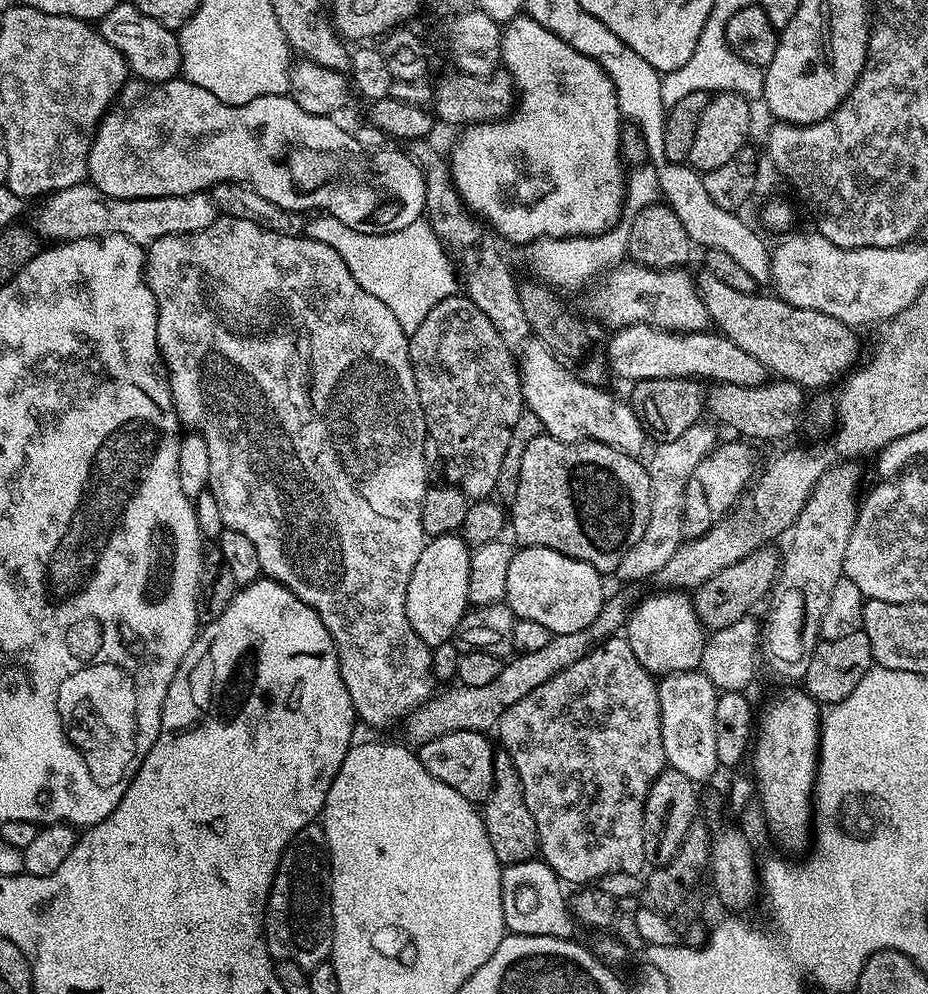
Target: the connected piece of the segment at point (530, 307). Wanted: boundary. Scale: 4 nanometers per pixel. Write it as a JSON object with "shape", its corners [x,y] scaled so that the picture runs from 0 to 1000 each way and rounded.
{"shape":[[[569,280],[566,286],[564,283],[559,287],[559,292],[563,312],[567,312],[570,335],[577,341],[583,342],[593,352],[593,356],[597,356],[600,364],[610,368],[610,372],[617,374],[627,384],[643,388],[654,387],[655,378],[657,379],[656,366],[649,353],[648,344],[645,346],[642,343],[652,341],[652,331],[645,325],[639,324],[637,321],[628,322],[623,315],[615,314],[598,298],[600,295],[592,287],[577,280]]]}

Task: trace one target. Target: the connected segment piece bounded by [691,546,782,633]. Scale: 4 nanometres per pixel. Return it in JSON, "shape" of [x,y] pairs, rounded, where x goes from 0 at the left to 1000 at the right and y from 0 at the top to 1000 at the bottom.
{"shape":[[[832,549],[815,551],[804,561],[791,565],[791,569],[782,569],[769,577],[769,581],[761,581],[756,590],[746,597],[746,609],[752,618],[754,627],[764,637],[778,634],[778,630],[787,630],[795,626],[795,622],[807,619],[815,607],[822,605],[832,595],[832,589],[841,577],[842,556]]]}

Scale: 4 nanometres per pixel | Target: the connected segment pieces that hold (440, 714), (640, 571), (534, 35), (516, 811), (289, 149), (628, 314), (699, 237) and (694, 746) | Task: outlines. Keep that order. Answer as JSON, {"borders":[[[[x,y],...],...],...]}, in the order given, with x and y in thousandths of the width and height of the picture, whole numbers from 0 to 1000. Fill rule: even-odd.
{"borders":[[[[664,596],[652,603],[649,614],[644,614],[644,622],[640,622],[640,626],[636,626],[636,630],[631,630],[631,634],[619,634],[619,638],[606,638],[605,640],[596,639],[593,646],[588,646],[588,650],[580,654],[571,654],[570,656],[561,656],[553,659],[553,664],[542,669],[537,678],[537,682],[532,682],[532,686],[528,686],[525,690],[502,690],[492,687],[491,692],[483,692],[480,696],[471,695],[464,704],[461,704],[455,710],[450,710],[444,716],[441,716],[434,725],[433,733],[440,739],[439,747],[444,751],[452,751],[463,746],[468,742],[476,742],[476,738],[485,738],[489,734],[511,734],[512,736],[525,737],[526,732],[533,733],[539,727],[541,718],[545,714],[550,714],[550,710],[554,710],[554,706],[558,706],[558,702],[565,702],[567,698],[571,698],[571,694],[578,694],[584,686],[588,686],[605,676],[610,670],[616,670],[619,666],[623,666],[623,662],[627,662],[633,656],[643,652],[651,644],[665,639],[676,629],[679,619],[679,607],[677,608],[677,600],[672,596]]],[[[751,425],[738,433],[734,439],[725,443],[717,443],[708,446],[703,460],[696,463],[698,480],[700,481],[700,521],[696,521],[696,533],[692,533],[692,541],[670,557],[670,565],[666,565],[662,576],[663,582],[668,584],[694,584],[706,580],[713,569],[726,558],[726,553],[738,542],[735,533],[735,501],[737,490],[748,477],[748,469],[756,465],[756,461],[763,458],[774,446],[772,435],[766,431],[766,426]]],[[[559,14],[542,25],[539,34],[539,58],[541,68],[552,75],[552,85],[560,92],[560,102],[556,110],[548,112],[538,123],[511,125],[501,128],[496,137],[496,146],[485,156],[485,174],[487,183],[496,195],[497,201],[510,217],[516,219],[527,230],[530,229],[539,237],[544,237],[552,245],[568,247],[575,241],[589,237],[643,237],[663,229],[670,217],[672,208],[672,190],[675,188],[675,173],[668,159],[668,126],[670,116],[664,101],[664,91],[650,69],[636,57],[629,56],[616,48],[615,43],[599,37],[593,30],[586,29],[568,14]]],[[[542,755],[536,756],[532,763],[532,791],[526,804],[520,806],[519,820],[528,851],[532,851],[532,859],[544,870],[572,865],[581,858],[580,831],[575,831],[575,823],[567,811],[567,799],[563,799],[558,775],[550,759]]],[[[324,59],[322,63],[316,63],[313,68],[313,96],[283,97],[282,99],[274,99],[274,103],[265,103],[264,105],[239,103],[235,99],[231,99],[231,95],[226,95],[224,91],[218,91],[218,87],[209,87],[209,82],[197,78],[171,82],[161,82],[150,78],[139,79],[121,108],[112,114],[108,126],[103,129],[94,157],[94,180],[100,188],[110,191],[110,195],[114,195],[119,199],[136,199],[137,201],[199,197],[210,193],[224,193],[237,184],[256,184],[272,189],[288,202],[295,203],[296,206],[304,207],[310,212],[332,215],[339,211],[342,214],[364,219],[364,223],[373,223],[377,227],[377,231],[384,231],[384,221],[401,221],[401,217],[409,217],[409,205],[414,205],[414,201],[409,201],[409,197],[405,197],[405,201],[401,201],[401,205],[397,205],[397,201],[388,201],[388,197],[384,197],[384,189],[388,189],[388,185],[392,185],[392,181],[397,181],[397,173],[401,173],[401,165],[409,165],[409,161],[418,161],[418,151],[409,151],[402,155],[398,150],[386,145],[375,129],[373,131],[369,126],[361,125],[360,122],[349,118],[356,116],[357,113],[364,112],[375,101],[377,80],[372,73],[361,72],[351,66],[343,66],[329,59]],[[358,197],[384,197],[384,205],[371,205],[371,209],[366,209],[366,205],[362,205],[362,201],[358,201]]],[[[669,264],[663,270],[650,275],[649,283],[651,282],[651,287],[635,300],[634,310],[639,314],[637,317],[648,327],[659,332],[672,330],[679,326],[698,326],[702,329],[713,330],[720,334],[760,333],[765,326],[763,313],[754,299],[751,283],[747,279],[745,282],[737,273],[736,269],[698,270],[695,266]]],[[[720,162],[714,167],[707,168],[712,198],[721,209],[731,216],[731,221],[738,228],[747,246],[759,252],[778,252],[780,256],[787,256],[795,268],[804,271],[804,276],[815,282],[816,287],[823,288],[829,285],[832,260],[829,246],[823,246],[823,241],[808,229],[793,213],[780,212],[770,206],[761,194],[758,176],[749,169],[738,164],[731,165]]],[[[756,675],[727,676],[714,681],[709,688],[709,710],[713,726],[713,753],[720,764],[719,772],[739,779],[747,787],[763,785],[774,777],[776,768],[769,747],[769,710],[774,693]]]]}

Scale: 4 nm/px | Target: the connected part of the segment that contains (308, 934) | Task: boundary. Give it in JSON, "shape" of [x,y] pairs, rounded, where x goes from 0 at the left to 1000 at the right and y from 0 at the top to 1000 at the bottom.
{"shape":[[[337,827],[321,835],[317,843],[306,852],[302,870],[289,900],[289,911],[284,914],[284,947],[294,967],[321,968],[321,972],[336,975],[350,969],[358,960],[358,875],[353,864],[353,848],[348,832]]]}

